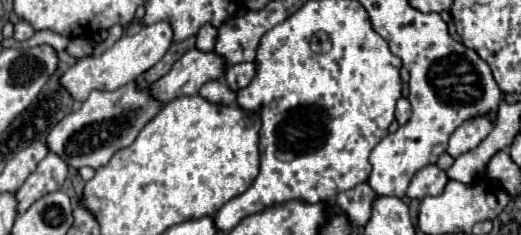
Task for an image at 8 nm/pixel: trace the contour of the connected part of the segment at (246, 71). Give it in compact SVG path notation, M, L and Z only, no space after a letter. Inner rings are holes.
M241 62L227 68L225 82L231 90L237 92L237 88L247 88L251 84L251 78L255 78L255 62Z

